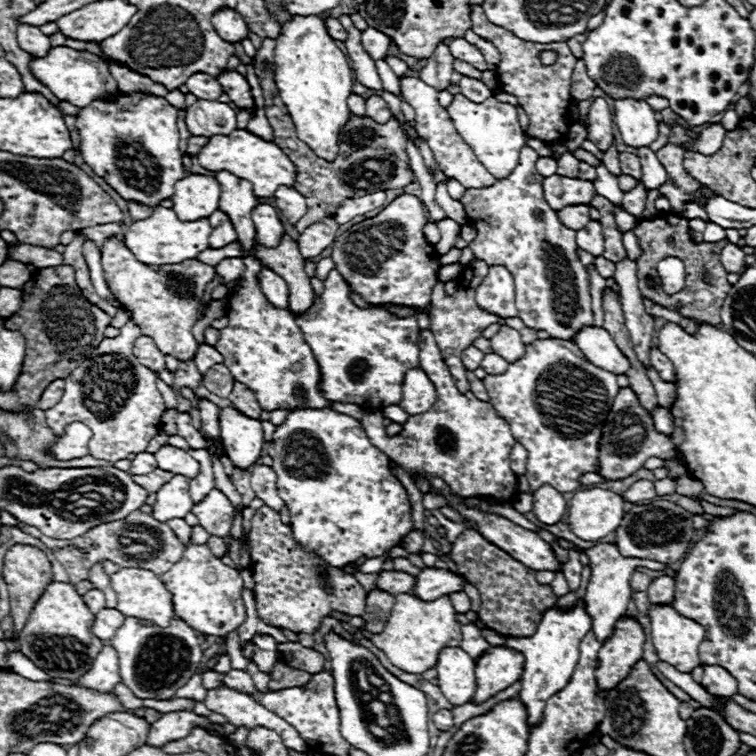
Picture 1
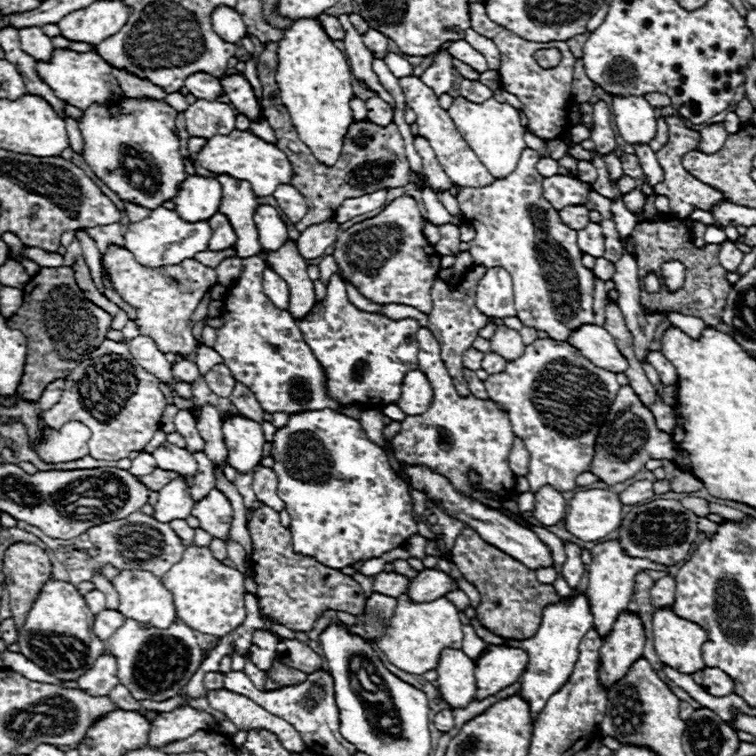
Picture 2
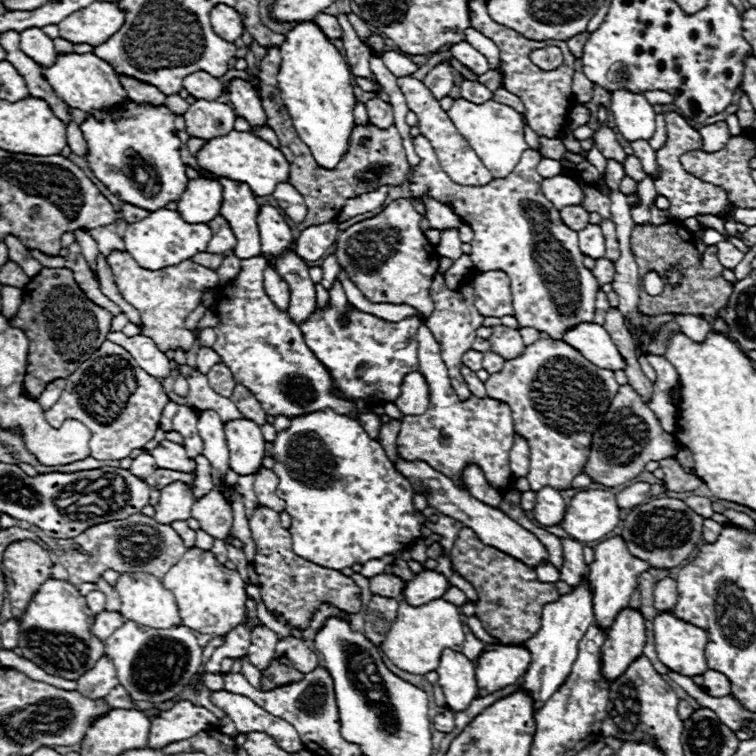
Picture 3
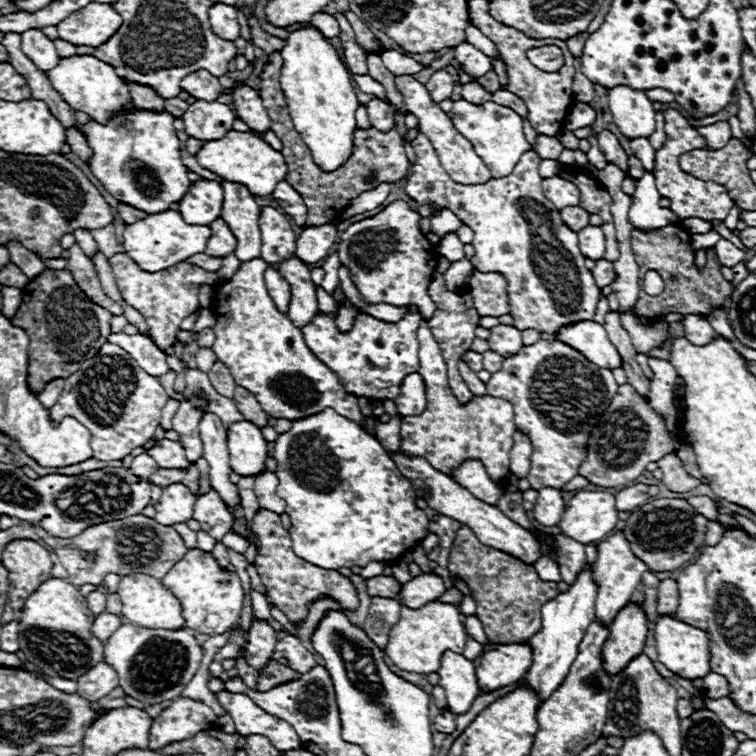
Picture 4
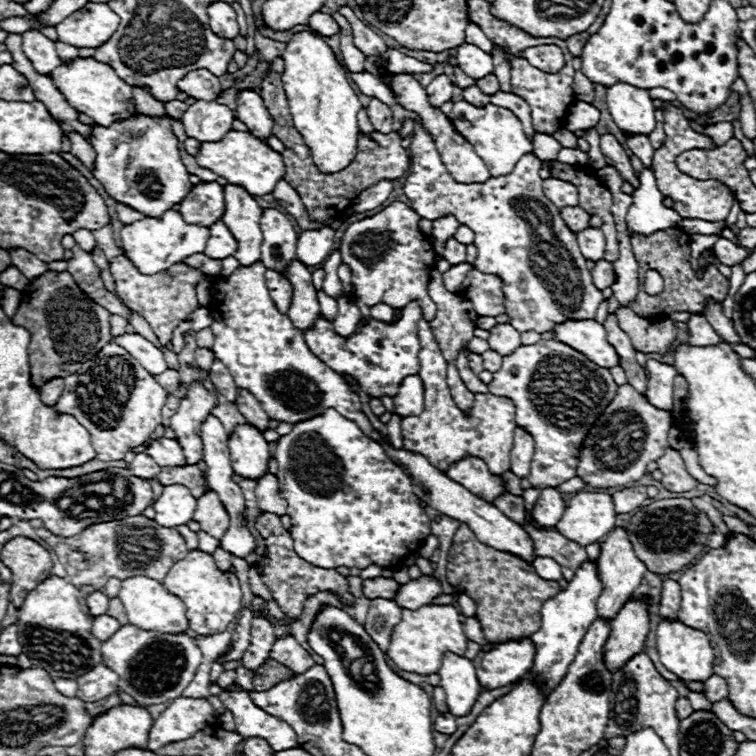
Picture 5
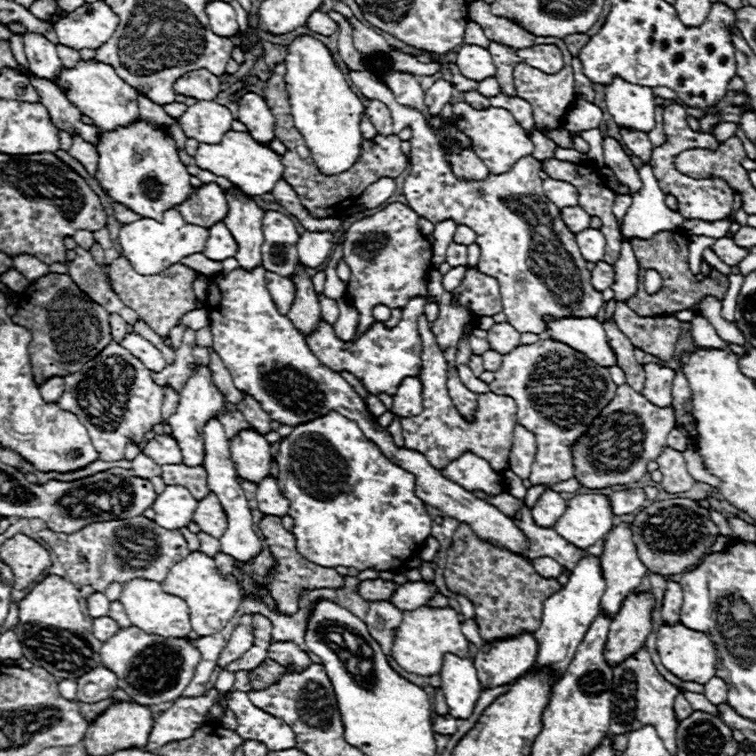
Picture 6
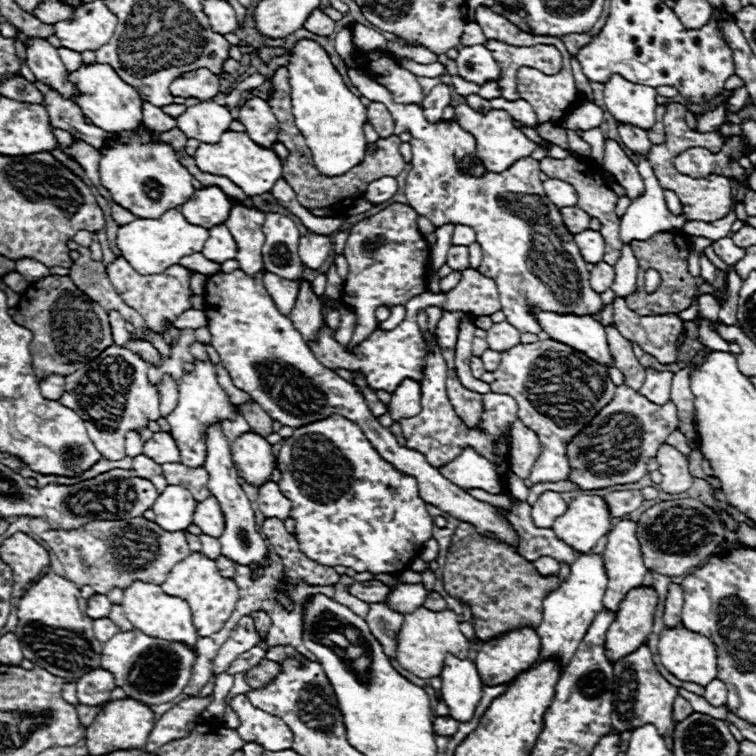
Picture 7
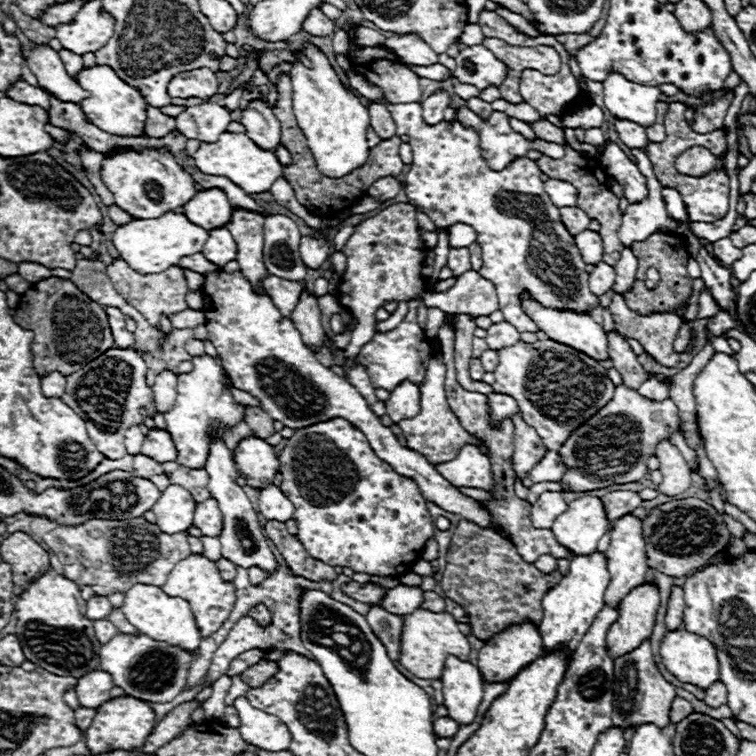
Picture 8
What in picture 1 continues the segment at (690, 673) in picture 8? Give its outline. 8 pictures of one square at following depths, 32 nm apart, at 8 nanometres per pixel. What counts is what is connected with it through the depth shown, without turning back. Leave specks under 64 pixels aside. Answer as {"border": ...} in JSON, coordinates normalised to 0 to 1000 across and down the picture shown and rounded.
{"border":[[[886,799],[860,802],[857,817],[860,817],[860,828],[862,828],[862,849],[865,849],[865,857],[868,857],[868,865],[873,873],[889,878],[899,889],[913,889],[915,884],[929,878],[923,870],[923,852],[931,844],[931,831],[923,823],[897,812],[892,807],[892,802],[886,802]]]}

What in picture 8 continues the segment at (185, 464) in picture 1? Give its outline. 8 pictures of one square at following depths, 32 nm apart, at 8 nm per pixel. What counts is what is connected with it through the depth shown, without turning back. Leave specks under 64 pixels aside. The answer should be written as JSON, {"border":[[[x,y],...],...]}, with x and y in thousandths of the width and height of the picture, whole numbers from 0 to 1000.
{"border":[[[198,569],[196,579],[188,587],[188,601],[198,603],[201,608],[209,608],[212,614],[230,611],[235,606],[230,582],[220,569]]]}

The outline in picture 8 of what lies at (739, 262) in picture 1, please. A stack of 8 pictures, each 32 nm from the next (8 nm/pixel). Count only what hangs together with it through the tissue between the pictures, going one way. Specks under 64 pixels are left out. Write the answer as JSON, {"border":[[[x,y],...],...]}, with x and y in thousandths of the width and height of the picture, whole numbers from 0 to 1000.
{"border":[[[955,315],[955,317],[942,320],[942,331],[944,331],[947,341],[952,341],[960,352],[966,352],[968,347],[974,347],[974,344],[981,341],[981,331],[974,328],[966,315]]]}

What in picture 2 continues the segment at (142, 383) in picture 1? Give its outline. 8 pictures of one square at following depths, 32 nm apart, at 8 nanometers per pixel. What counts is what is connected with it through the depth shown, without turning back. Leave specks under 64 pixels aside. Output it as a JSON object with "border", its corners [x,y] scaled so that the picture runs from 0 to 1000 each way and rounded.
{"border":[[[169,423],[161,434],[164,452],[138,450],[116,476],[111,476],[90,500],[82,526],[74,537],[58,545],[58,556],[66,566],[79,569],[87,558],[103,556],[122,569],[119,601],[127,608],[161,608],[172,598],[188,598],[212,569],[212,553],[220,540],[217,521],[209,513],[209,500],[180,481],[180,474],[169,463],[169,450],[185,444],[180,426]]]}

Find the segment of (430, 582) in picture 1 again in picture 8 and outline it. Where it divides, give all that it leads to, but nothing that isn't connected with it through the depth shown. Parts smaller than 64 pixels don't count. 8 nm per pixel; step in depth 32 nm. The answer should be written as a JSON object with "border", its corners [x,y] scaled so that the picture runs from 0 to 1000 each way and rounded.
{"border":[[[526,772],[524,778],[511,783],[503,799],[508,804],[516,804],[516,810],[526,810],[529,815],[534,815],[537,810],[548,810],[548,804],[556,804],[558,796],[561,796],[561,780],[556,775]]]}

